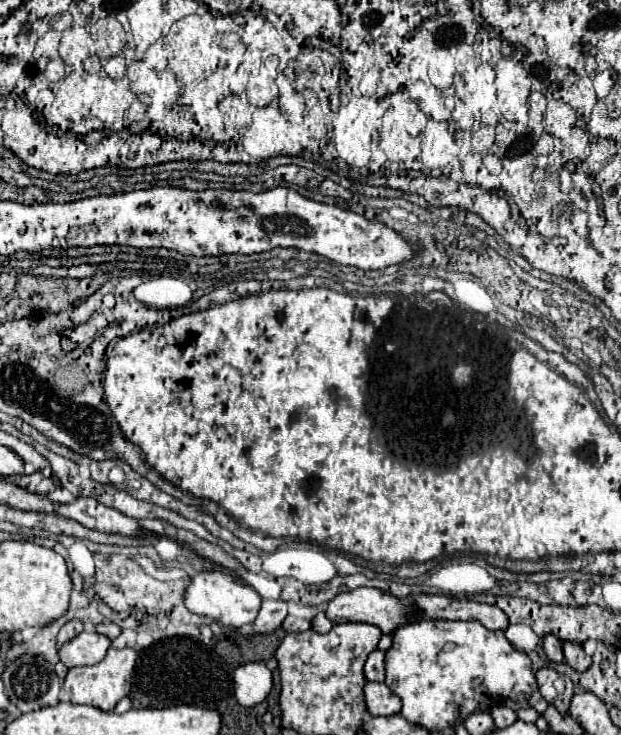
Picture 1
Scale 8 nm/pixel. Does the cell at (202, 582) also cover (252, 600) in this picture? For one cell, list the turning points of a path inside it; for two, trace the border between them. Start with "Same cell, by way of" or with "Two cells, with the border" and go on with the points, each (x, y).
Same cell, by way of (204, 587)

